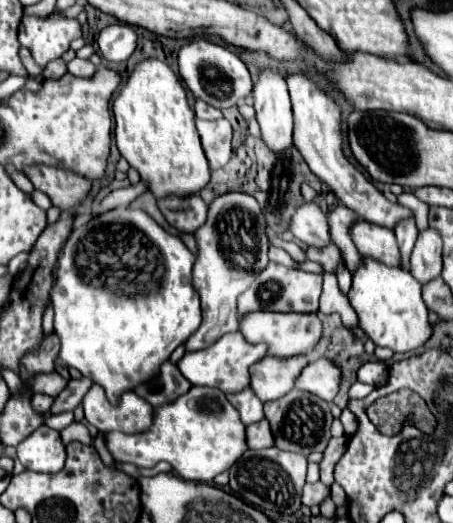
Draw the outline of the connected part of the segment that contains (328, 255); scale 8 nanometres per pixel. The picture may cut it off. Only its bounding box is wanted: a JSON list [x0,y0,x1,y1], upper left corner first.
[306,241,340,273]

